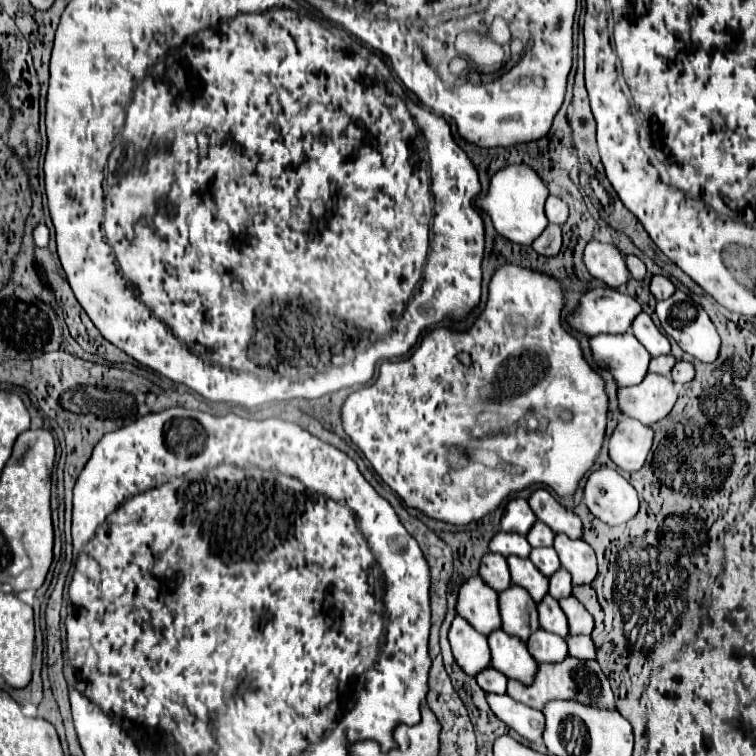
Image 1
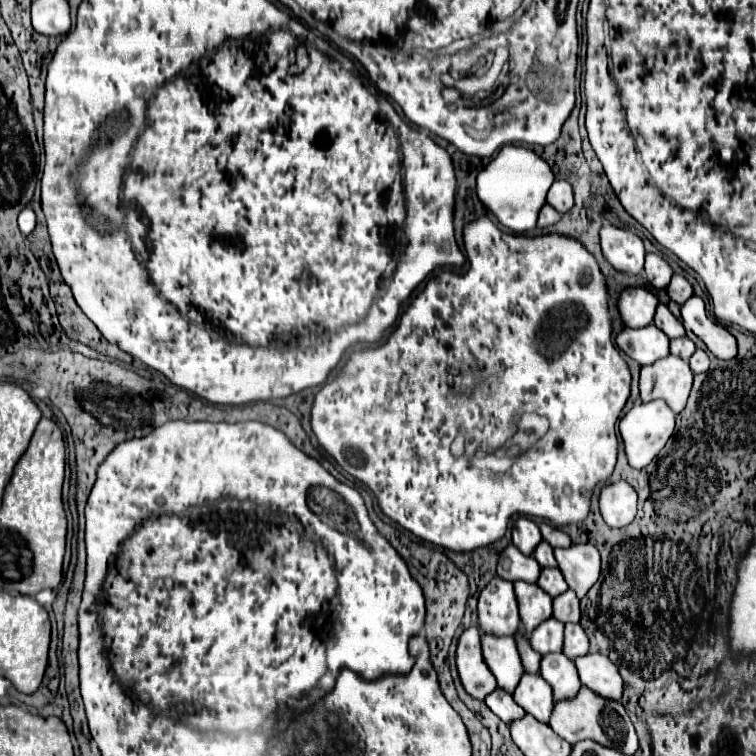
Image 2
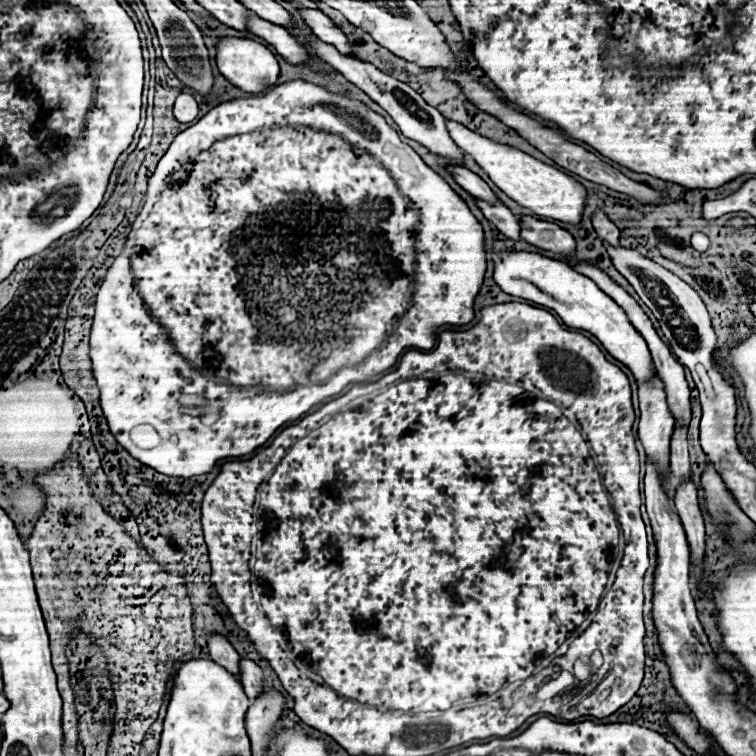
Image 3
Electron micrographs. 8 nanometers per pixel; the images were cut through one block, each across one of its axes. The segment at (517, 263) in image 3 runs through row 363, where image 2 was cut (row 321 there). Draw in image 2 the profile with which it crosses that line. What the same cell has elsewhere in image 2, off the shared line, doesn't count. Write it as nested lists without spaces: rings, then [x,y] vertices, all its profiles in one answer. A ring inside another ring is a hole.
[[[638,286],[624,288],[616,302],[620,318],[628,328],[644,328],[652,324],[656,306],[658,306],[656,296],[650,290]]]

